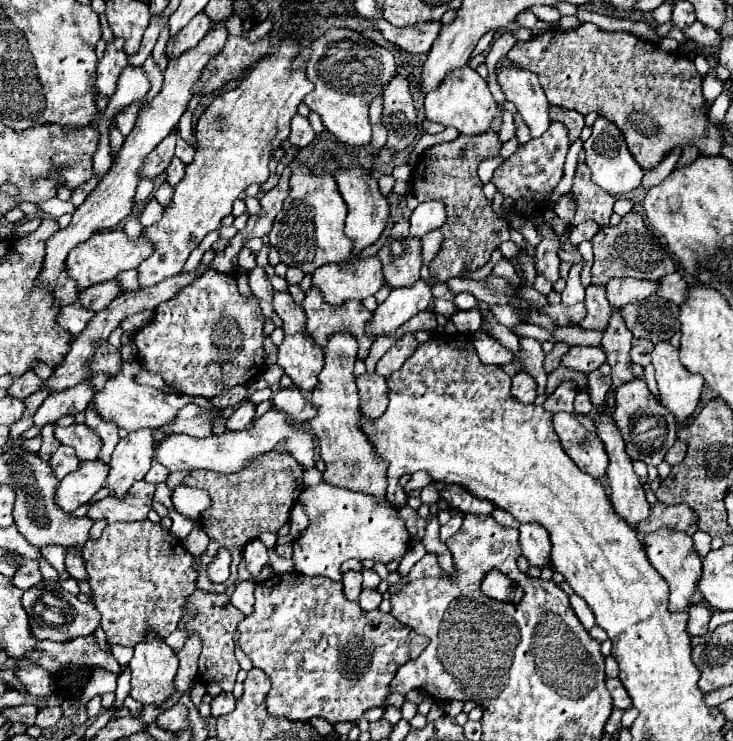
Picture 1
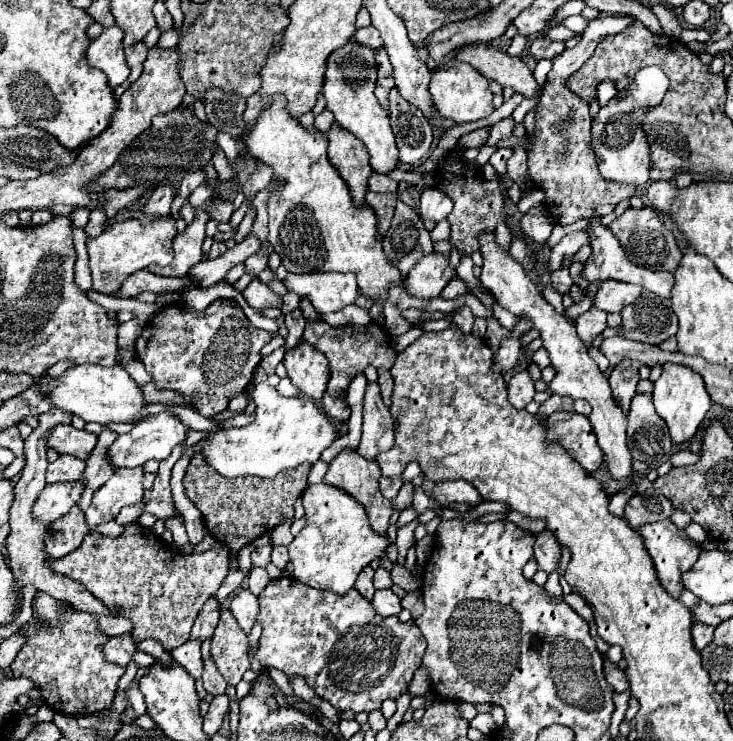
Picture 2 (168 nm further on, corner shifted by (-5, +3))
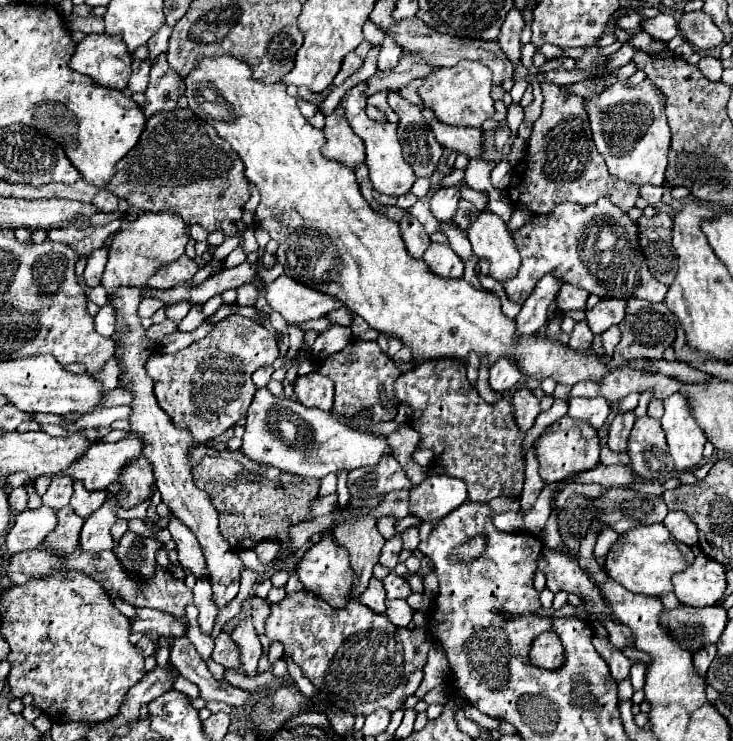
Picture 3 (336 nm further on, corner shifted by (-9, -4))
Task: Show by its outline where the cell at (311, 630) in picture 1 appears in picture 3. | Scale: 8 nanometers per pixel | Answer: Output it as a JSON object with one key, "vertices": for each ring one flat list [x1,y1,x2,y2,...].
{"vertices":[[306,590,290,594,280,604,270,606,264,634,284,644,284,650,302,668,304,676,330,698,330,704,354,716,368,716,378,708,386,708,390,712,402,708,404,700,412,696,422,682,422,668,426,664,426,656,432,644,426,628,392,628,390,620,384,614,370,612,370,608,362,606,356,600,348,602,344,608,332,608,330,604,312,596,312,592]]}

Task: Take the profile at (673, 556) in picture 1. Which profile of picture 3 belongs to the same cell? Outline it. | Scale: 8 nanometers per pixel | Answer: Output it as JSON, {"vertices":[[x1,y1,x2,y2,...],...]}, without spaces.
{"vertices":[[650,524,632,528,630,532,624,532,618,536,616,544,606,554,606,574,620,582,626,590,646,596,660,596,666,592,672,592,670,578,674,572,686,570,686,566,692,562,692,550,688,546,678,546,678,542,672,538,672,534,666,530,664,524]]}

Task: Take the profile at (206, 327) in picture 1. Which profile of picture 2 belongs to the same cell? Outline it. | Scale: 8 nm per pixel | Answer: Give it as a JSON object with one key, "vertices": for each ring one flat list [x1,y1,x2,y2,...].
{"vertices":[[216,299,204,311,194,309,174,309,174,305,166,305,158,315,142,329,142,335,136,341,136,355,144,363,146,371,152,373,154,383,160,389,174,389,182,393,204,417,216,417,220,411,228,407,228,401,242,393,250,383,254,369,262,361,262,347,270,341,270,333,264,329,250,327,242,307,234,299]]}

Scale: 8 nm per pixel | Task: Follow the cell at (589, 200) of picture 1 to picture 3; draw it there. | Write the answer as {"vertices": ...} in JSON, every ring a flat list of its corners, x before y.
{"vertices":[[550,84,548,88,542,86,542,90,542,114,534,122,526,156,512,170,512,182,506,188,508,200,518,210,528,210,532,214,546,214,550,208,566,200,582,206,594,204,602,196,614,200,614,204,624,212,632,210,638,198,638,186,610,176,602,156,594,148,590,122,582,110,582,98,564,92,558,84]]}

